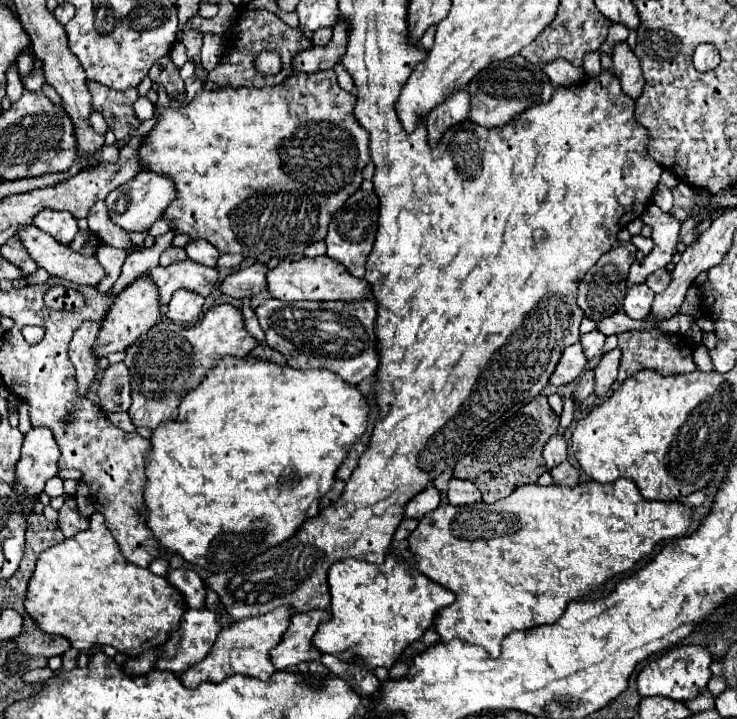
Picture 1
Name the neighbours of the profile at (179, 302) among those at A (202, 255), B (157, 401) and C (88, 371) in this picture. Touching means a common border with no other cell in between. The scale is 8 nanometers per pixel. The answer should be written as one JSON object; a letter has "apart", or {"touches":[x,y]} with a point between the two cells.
{"A":"apart","B":{"touches":[184,323]},"C":"apart"}

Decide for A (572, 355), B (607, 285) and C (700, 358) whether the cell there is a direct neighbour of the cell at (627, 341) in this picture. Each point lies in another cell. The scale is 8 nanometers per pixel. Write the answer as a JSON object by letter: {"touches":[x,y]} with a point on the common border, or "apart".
{"A":"apart","B":"apart","C":{"touches":[693,359]}}

